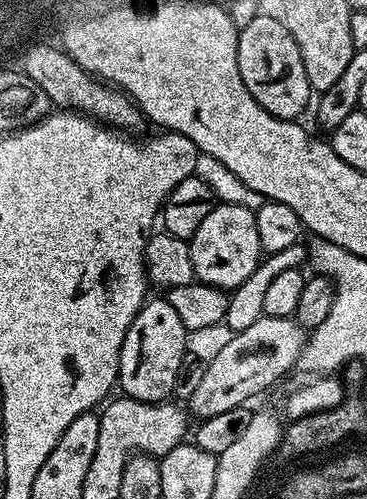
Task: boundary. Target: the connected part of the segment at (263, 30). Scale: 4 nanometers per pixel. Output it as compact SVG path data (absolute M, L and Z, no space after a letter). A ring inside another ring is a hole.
M255 16L251 23L239 29L237 34L237 62L241 82L251 91L251 95L263 99L265 110L276 117L300 118L311 90L309 80L303 71L303 59L299 55L299 43L287 31L280 16Z

